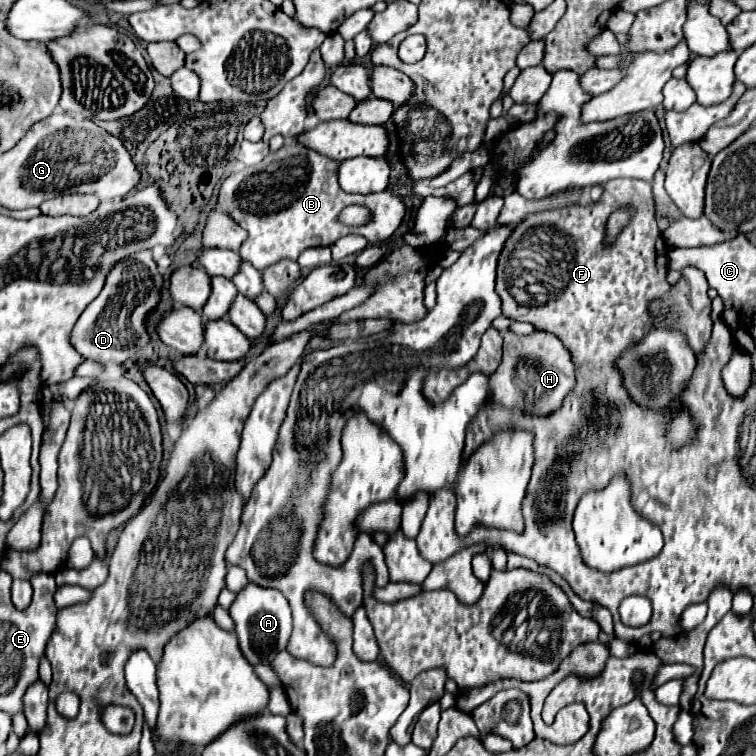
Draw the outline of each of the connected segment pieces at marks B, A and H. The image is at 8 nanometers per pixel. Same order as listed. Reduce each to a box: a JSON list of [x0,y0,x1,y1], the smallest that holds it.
[[218,139,404,271],[228,583,292,665],[490,331,574,415]]

